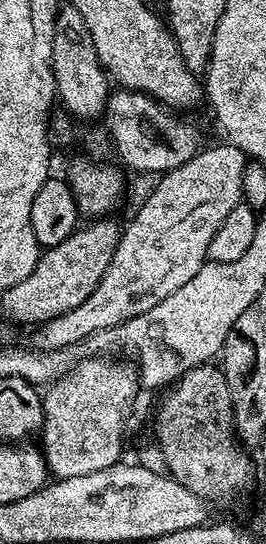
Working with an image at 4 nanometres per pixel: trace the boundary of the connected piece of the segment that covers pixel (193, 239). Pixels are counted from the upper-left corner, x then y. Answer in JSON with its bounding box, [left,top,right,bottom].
[31,142,248,351]

